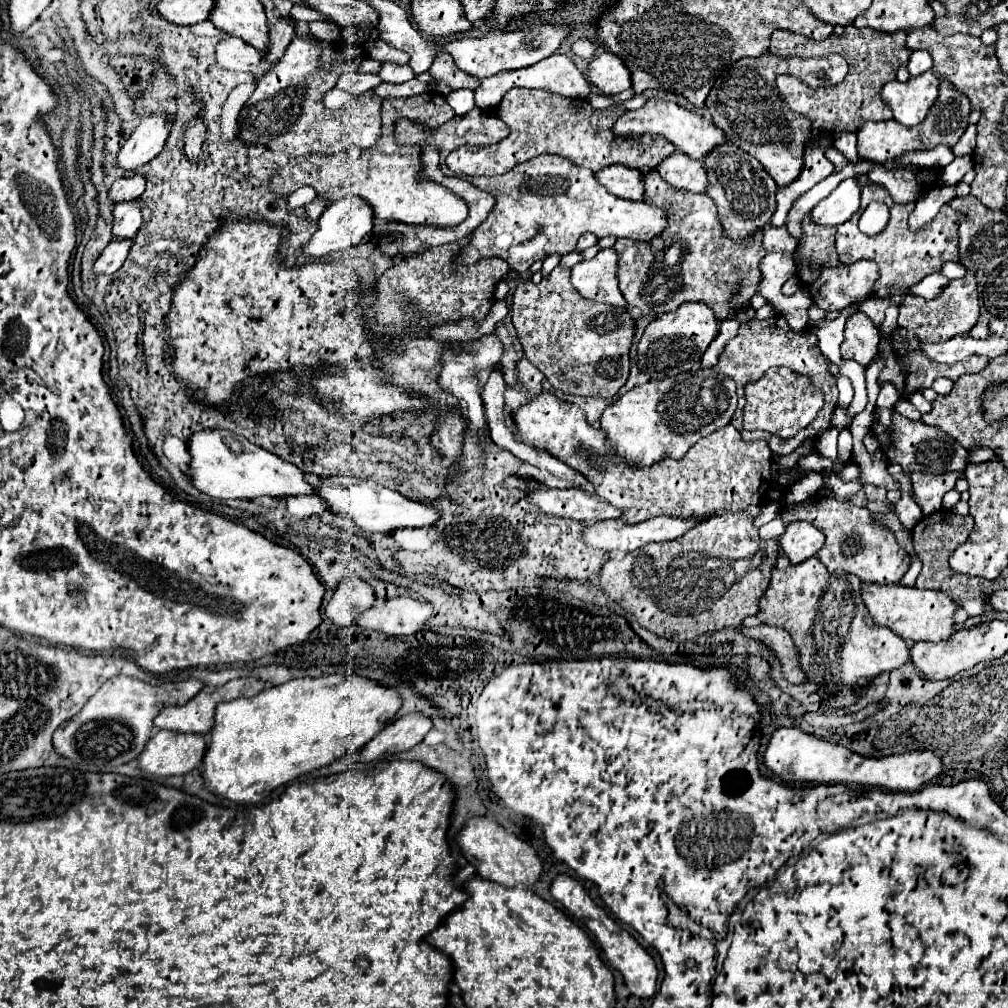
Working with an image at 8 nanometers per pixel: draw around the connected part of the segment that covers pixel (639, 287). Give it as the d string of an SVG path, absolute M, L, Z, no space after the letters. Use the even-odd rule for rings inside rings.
M656 169L644 176L644 182L646 182L644 200L648 204L654 204L654 206L664 208L668 212L668 228L658 238L654 238L650 242L636 242L636 240L620 238L614 244L616 252L620 254L620 290L628 302L628 306L640 310L644 316L656 318L660 314L678 310L684 302L704 302L718 314L718 320L726 320L732 308L744 306L746 300L752 298L754 290L758 288L758 284L762 280L762 274L758 268L760 260L766 256L766 250L762 248L762 230L758 230L756 234L750 234L740 246L740 242L732 242L724 234L724 228L718 220L716 206L710 196L692 194L686 190L673 188L660 177ZM672 242L680 242L688 250L688 256L656 256L656 252L666 250ZM742 290L746 290L746 292L742 296L742 302L738 302L736 298L740 296Z

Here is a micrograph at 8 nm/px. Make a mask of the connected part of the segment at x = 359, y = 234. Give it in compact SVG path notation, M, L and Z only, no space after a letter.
M348 196L348 198L336 200L330 206L326 206L324 214L318 220L316 234L310 238L308 244L304 244L304 252L314 256L314 258L322 258L322 256L328 256L332 252L340 252L340 250L346 250L350 246L356 246L372 230L372 222L374 222L372 208L362 198Z

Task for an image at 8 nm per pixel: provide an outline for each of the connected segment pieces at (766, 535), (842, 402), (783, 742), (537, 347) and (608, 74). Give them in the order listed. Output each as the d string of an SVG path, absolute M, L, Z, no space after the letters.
M777 516L772 520L772 522L768 522L768 524L764 524L762 528L760 528L760 536L764 538L764 540L770 540L770 538L780 538L782 534L784 534L784 530L786 530L786 526L784 526L784 522L782 522L782 518Z
M837 381L836 386L839 391L837 407L846 408L851 403L854 390L850 381Z
M778 728L764 752L764 764L784 782L862 784L894 792L916 792L922 784L930 782L944 770L940 758L936 758L928 750L912 750L886 758L870 758L856 754L840 744L806 734L800 728Z
M556 266L540 284L520 282L512 296L512 324L524 348L524 356L546 376L552 388L564 394L612 398L630 376L630 346L636 320L628 308L598 304L580 296L570 282L570 268Z
M604 50L588 66L588 82L598 88L600 94L618 94L632 86L632 78L622 58Z

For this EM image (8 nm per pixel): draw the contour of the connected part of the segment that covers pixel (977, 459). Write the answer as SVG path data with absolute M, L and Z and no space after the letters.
M972 448L968 462L970 464L982 464L982 462L990 462L994 458L996 458L996 452L990 450L990 448Z

